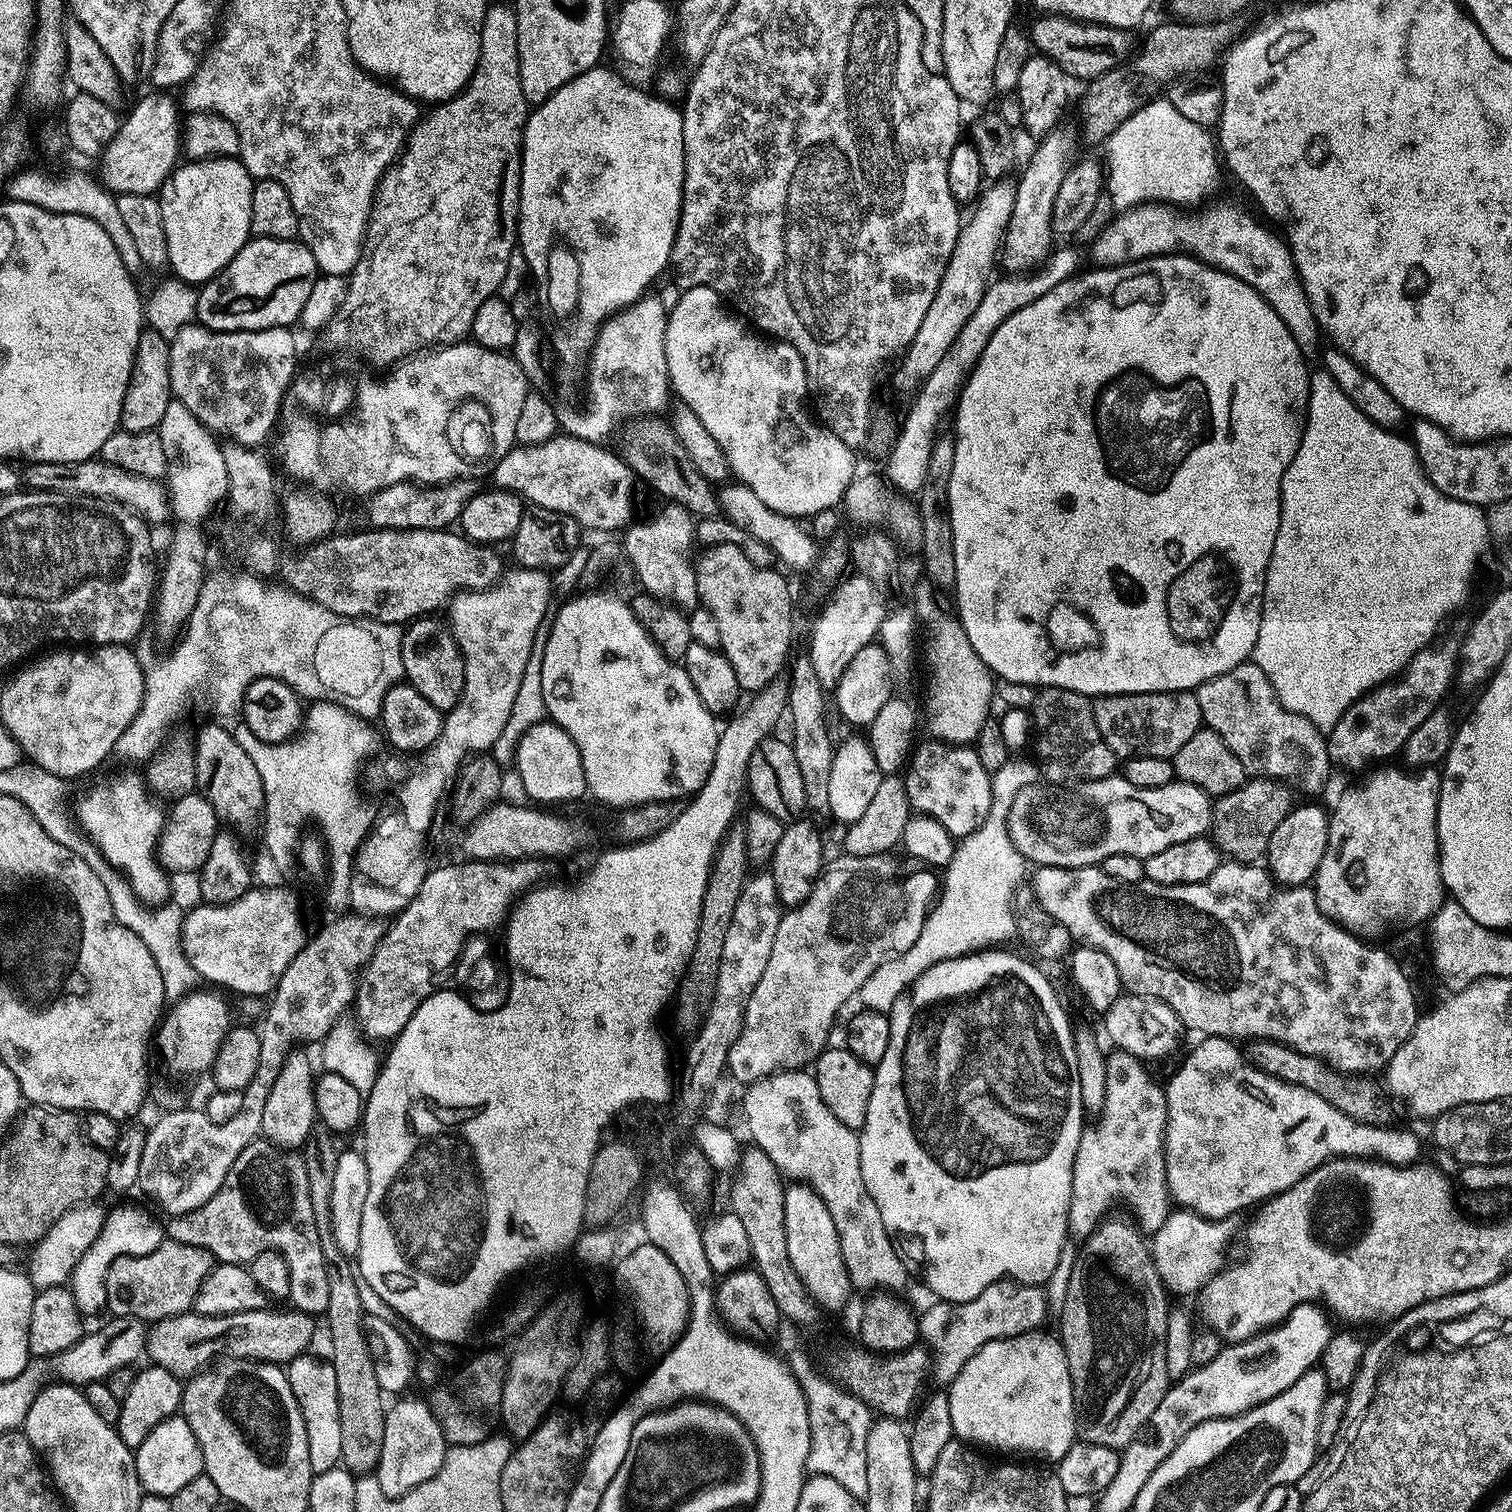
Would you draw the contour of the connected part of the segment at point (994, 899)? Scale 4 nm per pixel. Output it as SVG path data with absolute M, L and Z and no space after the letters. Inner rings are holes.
M1010 758L1002 770L991 773L992 808L984 817L979 828L963 837L956 844L956 852L952 861L946 865L946 874L942 876L942 887L938 899L931 906L925 918L921 934L910 946L910 950L902 950L883 960L866 978L858 993L859 1003L875 1012L891 1013L894 1002L909 985L922 975L930 966L943 960L967 956L970 952L992 950L1003 940L1016 936L1016 919L1012 913L1012 898L1017 888L1026 880L1024 867L1026 861L1008 837L1008 817L1004 808L1010 810L1008 800L1014 802L1018 794L1019 784L1022 788L1029 783L1028 764L1024 760Z

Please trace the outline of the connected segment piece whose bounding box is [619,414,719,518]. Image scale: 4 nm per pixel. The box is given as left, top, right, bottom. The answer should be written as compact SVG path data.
M648 414L643 418L636 418L633 424L626 425L624 429L619 429L624 448L622 455L628 468L639 481L645 481L664 496L663 499L680 504L695 517L715 515L719 509L719 502L711 481L695 469L686 450L683 450L682 444L677 440L673 425L667 419L664 421L659 420L660 418L659 415Z

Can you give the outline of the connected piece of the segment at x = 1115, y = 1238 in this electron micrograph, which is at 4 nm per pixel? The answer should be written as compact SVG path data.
M1111 1220L1101 1223L1081 1243L1084 1245L1079 1245L1076 1261L1070 1270L1070 1290L1066 1290L1066 1302L1062 1302L1062 1310L1058 1313L1059 1347L1068 1359L1076 1403L1077 1437L1091 1444L1122 1450L1141 1435L1140 1427L1151 1421L1154 1410L1158 1410L1158 1402L1162 1402L1170 1387L1166 1374L1170 1296L1160 1281L1149 1245L1140 1229L1131 1223Z

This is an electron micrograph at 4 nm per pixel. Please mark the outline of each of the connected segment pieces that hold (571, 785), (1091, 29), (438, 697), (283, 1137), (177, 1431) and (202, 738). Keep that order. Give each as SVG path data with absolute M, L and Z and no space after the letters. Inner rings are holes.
M550 720L532 725L523 734L516 748L514 766L518 768L525 792L534 799L531 801L547 804L554 800L572 800L587 793L585 770L574 740Z
M1043 15L1030 29L1030 38L1035 49L1054 61L1069 79L1087 82L1100 77L1109 70L1121 66L1135 51L1138 36L1133 29L1106 27L1104 24L1090 24L1063 16Z
M417 618L403 629L404 641L402 642L402 666L404 667L404 680L430 702L440 713L447 714L460 700L460 695L464 689L464 656L460 653L460 648L456 645L456 640L452 637L451 631L443 623L432 620L436 618Z
M297 1050L291 1052L286 1058L286 1062L282 1066L282 1074L278 1074L278 1078L274 1078L274 1086L270 1086L270 1095L262 1113L260 1131L263 1139L285 1150L299 1149L304 1141L312 1135L318 1124L316 1103L314 1102L314 1090L316 1089L314 1071L312 1072L312 1064L308 1061L308 1056L304 1052L307 1051Z
M177 1414L158 1422L154 1430L150 1430L146 1442L135 1449L136 1469L141 1489L153 1496L173 1496L204 1471L202 1450L198 1446L198 1438L194 1438L194 1430L184 1421L183 1415Z
M208 724L200 733L195 733L194 743L196 746L196 782L200 795L206 797L210 806L214 806L217 817L224 820L233 829L248 828L251 824L259 825L264 815L264 792L262 779L258 776L258 769L251 762L246 751L238 746L231 731L227 732L220 724Z

